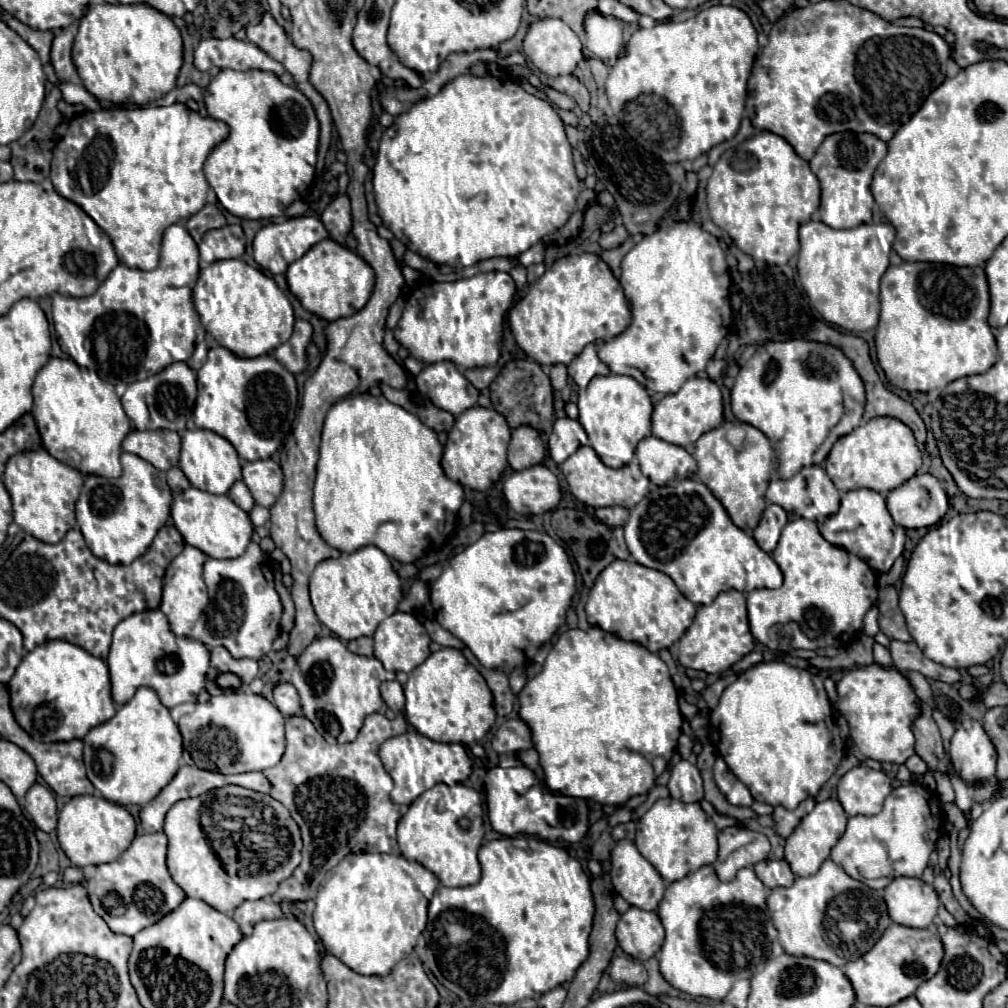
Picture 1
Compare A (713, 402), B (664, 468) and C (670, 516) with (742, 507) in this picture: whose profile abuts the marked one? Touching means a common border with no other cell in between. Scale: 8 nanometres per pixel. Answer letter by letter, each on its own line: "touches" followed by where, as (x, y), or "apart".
A: touches (707, 431)
B: touches (696, 462)
C: touches (723, 506)

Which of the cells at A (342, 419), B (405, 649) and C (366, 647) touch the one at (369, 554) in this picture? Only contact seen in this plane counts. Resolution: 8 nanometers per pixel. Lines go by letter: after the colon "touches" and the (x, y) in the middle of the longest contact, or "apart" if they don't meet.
A: touches (384, 553)
B: touches (382, 620)
C: touches (358, 637)

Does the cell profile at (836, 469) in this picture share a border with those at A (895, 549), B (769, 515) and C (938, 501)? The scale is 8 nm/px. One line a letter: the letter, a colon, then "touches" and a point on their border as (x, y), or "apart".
A: touches (864, 487)
B: apart
C: touches (902, 483)

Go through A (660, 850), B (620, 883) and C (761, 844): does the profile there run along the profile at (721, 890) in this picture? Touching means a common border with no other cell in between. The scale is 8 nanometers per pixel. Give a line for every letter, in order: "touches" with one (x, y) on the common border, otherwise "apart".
A: touches (690, 873)
B: touches (662, 897)
C: touches (734, 876)

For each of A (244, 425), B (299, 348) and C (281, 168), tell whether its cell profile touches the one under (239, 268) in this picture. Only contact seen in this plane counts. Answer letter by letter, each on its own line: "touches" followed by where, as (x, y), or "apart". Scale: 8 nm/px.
A: touches (242, 356)
B: touches (288, 338)
C: apart

